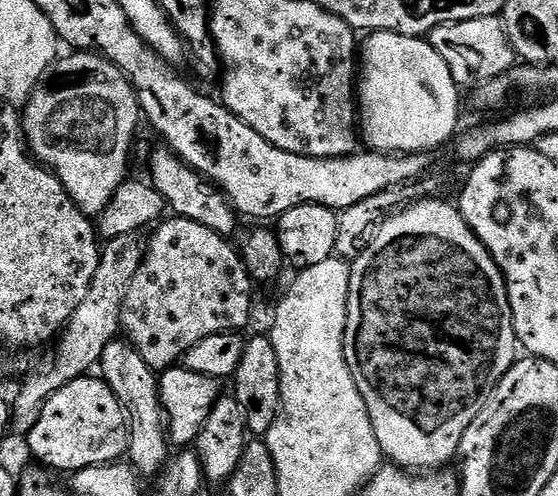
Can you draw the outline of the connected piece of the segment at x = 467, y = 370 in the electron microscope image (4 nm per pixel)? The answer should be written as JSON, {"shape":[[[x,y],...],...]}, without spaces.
{"shape":[[[434,200],[415,201],[390,215],[367,241],[360,257],[353,259],[350,267],[348,320],[344,332],[344,356],[356,380],[356,388],[360,388],[360,396],[364,396],[364,404],[368,408],[368,416],[372,420],[372,428],[376,432],[376,440],[382,453],[393,465],[411,472],[437,472],[449,467],[453,458],[455,461],[464,432],[468,432],[468,424],[472,424],[472,420],[480,416],[486,399],[494,391],[498,381],[514,367],[520,354],[502,269],[496,264],[496,260],[492,260],[488,248],[484,248],[482,241],[472,232],[457,205],[430,201]]]}

